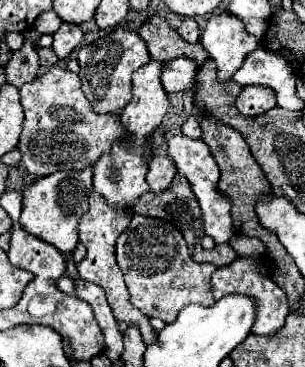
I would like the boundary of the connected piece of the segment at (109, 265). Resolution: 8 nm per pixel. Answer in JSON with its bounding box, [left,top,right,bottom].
[76,193,156,345]

